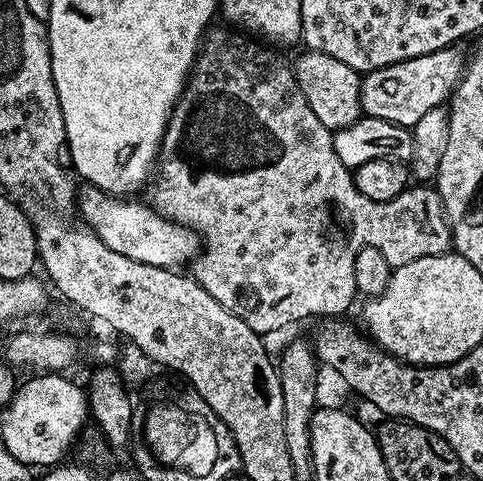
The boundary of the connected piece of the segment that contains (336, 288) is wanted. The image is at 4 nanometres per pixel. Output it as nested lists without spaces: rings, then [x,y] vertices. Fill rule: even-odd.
[[[213,29],[213,30],[210,30],[210,31],[209,31],[209,32],[208,32],[208,34],[206,34],[206,36],[205,36],[205,38],[204,38],[204,40],[203,40],[203,42],[202,42],[202,44],[201,44],[201,49],[200,49],[200,52],[199,52],[199,54],[198,54],[198,57],[197,57],[197,62],[196,62],[196,63],[194,63],[194,65],[193,65],[193,69],[192,69],[192,72],[191,72],[191,74],[190,74],[190,76],[189,76],[189,81],[188,81],[188,83],[186,83],[186,84],[185,84],[185,93],[184,93],[184,95],[182,95],[182,96],[181,96],[181,98],[180,98],[180,99],[178,99],[178,101],[177,101],[177,103],[176,103],[176,104],[175,104],[175,105],[174,105],[174,107],[173,107],[173,116],[171,116],[171,117],[170,117],[170,119],[169,119],[169,124],[168,124],[168,125],[167,125],[167,129],[166,129],[166,130],[165,130],[165,136],[163,136],[163,137],[162,137],[162,139],[161,139],[161,149],[160,149],[160,152],[159,152],[159,162],[158,162],[158,163],[157,163],[157,164],[156,164],[156,167],[155,167],[155,178],[154,178],[154,179],[153,179],[153,180],[152,180],[152,183],[151,183],[151,188],[152,188],[152,187],[153,187],[153,192],[151,192],[151,193],[150,193],[150,195],[149,195],[149,199],[150,199],[150,200],[149,200],[149,199],[148,199],[148,202],[149,202],[149,203],[150,203],[150,204],[151,204],[151,206],[152,206],[152,208],[153,208],[153,210],[154,210],[154,211],[156,211],[156,212],[157,212],[157,214],[158,214],[158,215],[161,215],[161,216],[162,216],[162,217],[164,217],[164,219],[170,219],[170,220],[171,220],[171,221],[172,221],[172,222],[173,222],[173,223],[178,223],[178,224],[179,224],[179,225],[183,225],[183,226],[184,226],[184,227],[188,227],[188,228],[189,228],[189,230],[190,230],[190,231],[195,231],[195,232],[197,232],[197,234],[198,234],[198,235],[200,235],[200,236],[201,236],[201,238],[202,238],[202,240],[203,240],[203,251],[204,251],[204,253],[201,253],[201,254],[198,254],[198,256],[197,256],[197,258],[196,258],[196,259],[194,259],[194,260],[193,260],[193,262],[192,262],[192,264],[191,264],[191,275],[192,275],[192,278],[194,278],[194,279],[196,279],[196,281],[197,281],[197,283],[198,283],[198,284],[199,284],[199,285],[203,285],[203,289],[207,289],[207,293],[211,293],[211,297],[215,297],[215,301],[219,301],[219,305],[223,305],[223,309],[227,309],[227,313],[235,313],[235,317],[239,317],[239,321],[247,321],[247,325],[251,325],[251,329],[252,329],[252,330],[253,330],[253,332],[254,332],[254,333],[255,333],[255,334],[257,334],[257,335],[260,335],[260,336],[262,336],[262,337],[269,337],[269,334],[271,334],[271,333],[272,333],[272,331],[281,331],[281,330],[283,330],[283,329],[284,329],[284,327],[289,327],[289,326],[291,326],[291,325],[292,325],[292,323],[297,323],[297,322],[299,322],[299,321],[300,321],[300,319],[309,319],[309,318],[311,318],[311,317],[312,317],[312,315],[325,315],[325,316],[321,316],[321,317],[341,317],[341,316],[344,316],[344,315],[341,315],[341,314],[343,314],[343,313],[344,313],[344,311],[345,311],[345,310],[347,310],[347,309],[348,309],[348,307],[349,307],[349,306],[351,306],[351,305],[352,305],[352,303],[353,303],[353,298],[355,298],[355,299],[357,299],[357,298],[358,298],[358,295],[359,295],[359,294],[358,294],[358,292],[357,292],[357,287],[356,287],[356,283],[355,283],[355,272],[354,272],[354,268],[355,268],[355,257],[356,257],[356,255],[357,255],[357,254],[358,254],[358,253],[359,253],[359,251],[360,251],[360,249],[361,249],[361,247],[374,247],[374,248],[375,248],[375,249],[379,249],[379,251],[380,251],[380,253],[383,253],[383,255],[384,255],[384,257],[385,257],[385,258],[386,258],[386,259],[387,259],[387,261],[388,261],[388,262],[389,262],[389,263],[390,263],[390,265],[391,265],[391,267],[392,267],[392,268],[394,268],[394,267],[402,267],[402,266],[403,266],[403,265],[407,265],[407,261],[419,261],[419,257],[435,257],[435,256],[436,256],[436,255],[443,255],[443,254],[446,254],[446,252],[448,252],[448,251],[449,251],[449,250],[450,250],[450,247],[451,247],[451,236],[450,236],[450,233],[449,233],[449,222],[448,222],[448,221],[447,221],[447,217],[446,217],[446,216],[445,216],[445,210],[444,210],[444,209],[443,209],[443,201],[442,201],[442,200],[441,200],[441,195],[440,195],[440,194],[439,194],[439,193],[438,193],[438,192],[437,192],[437,189],[436,189],[436,186],[433,186],[433,185],[413,185],[413,186],[410,186],[410,187],[409,187],[409,188],[408,188],[408,189],[407,189],[407,190],[405,190],[405,191],[404,191],[404,192],[403,192],[403,193],[399,193],[399,197],[395,197],[395,198],[394,198],[394,199],[392,199],[392,200],[391,200],[391,201],[371,201],[371,197],[367,197],[367,196],[366,196],[366,195],[364,195],[364,194],[363,194],[363,193],[359,193],[359,189],[358,189],[358,188],[357,188],[357,186],[356,186],[356,185],[355,185],[355,181],[354,181],[354,180],[353,180],[353,171],[352,171],[352,170],[351,170],[351,168],[349,168],[349,167],[348,167],[348,166],[347,166],[347,165],[343,165],[343,161],[339,161],[339,157],[338,157],[338,155],[336,155],[336,153],[335,153],[335,145],[334,145],[334,144],[333,144],[333,132],[332,132],[332,131],[329,131],[329,130],[328,130],[328,129],[327,129],[327,125],[323,125],[323,121],[319,121],[319,117],[315,117],[315,112],[313,112],[313,110],[311,110],[311,105],[307,105],[307,97],[303,97],[303,89],[299,89],[299,85],[298,85],[298,84],[297,84],[297,82],[296,82],[296,81],[295,81],[295,73],[294,73],[294,72],[293,72],[293,68],[292,68],[292,66],[291,66],[291,63],[290,63],[290,60],[289,60],[289,59],[288,59],[288,58],[287,58],[287,59],[286,59],[286,60],[285,60],[285,59],[284,59],[284,57],[283,57],[283,56],[281,56],[281,55],[280,55],[280,53],[281,53],[281,54],[282,54],[282,52],[281,52],[281,51],[280,51],[280,50],[277,50],[277,49],[274,49],[274,48],[273,48],[273,47],[272,47],[272,46],[269,46],[269,45],[266,45],[266,44],[265,44],[265,43],[264,43],[264,42],[261,42],[261,41],[258,41],[258,40],[257,40],[257,39],[256,39],[256,38],[253,38],[253,37],[250,37],[250,36],[249,36],[249,35],[248,35],[248,34],[245,34],[245,33],[238,33],[238,32],[237,32],[237,31],[236,31],[236,30],[233,30],[233,31],[216,31],[216,29]]]

